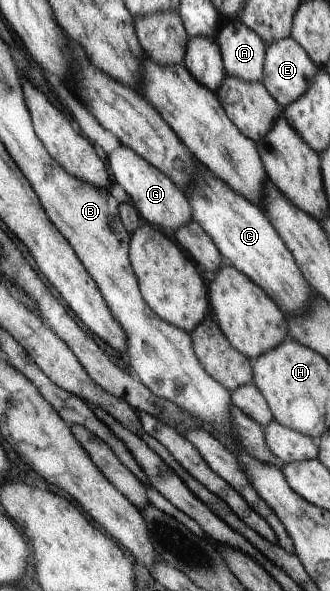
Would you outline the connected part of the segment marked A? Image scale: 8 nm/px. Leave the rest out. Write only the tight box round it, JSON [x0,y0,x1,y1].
[217,20,267,82]

